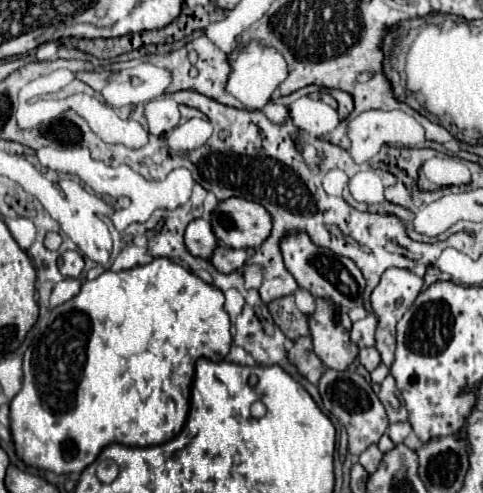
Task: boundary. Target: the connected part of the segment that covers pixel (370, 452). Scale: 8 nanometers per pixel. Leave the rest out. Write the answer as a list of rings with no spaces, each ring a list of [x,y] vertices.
[[[370,445],[370,447],[360,455],[360,465],[368,471],[368,475],[374,473],[374,469],[378,469],[380,461],[382,461],[382,453],[380,453],[380,449],[378,449],[376,445]]]

